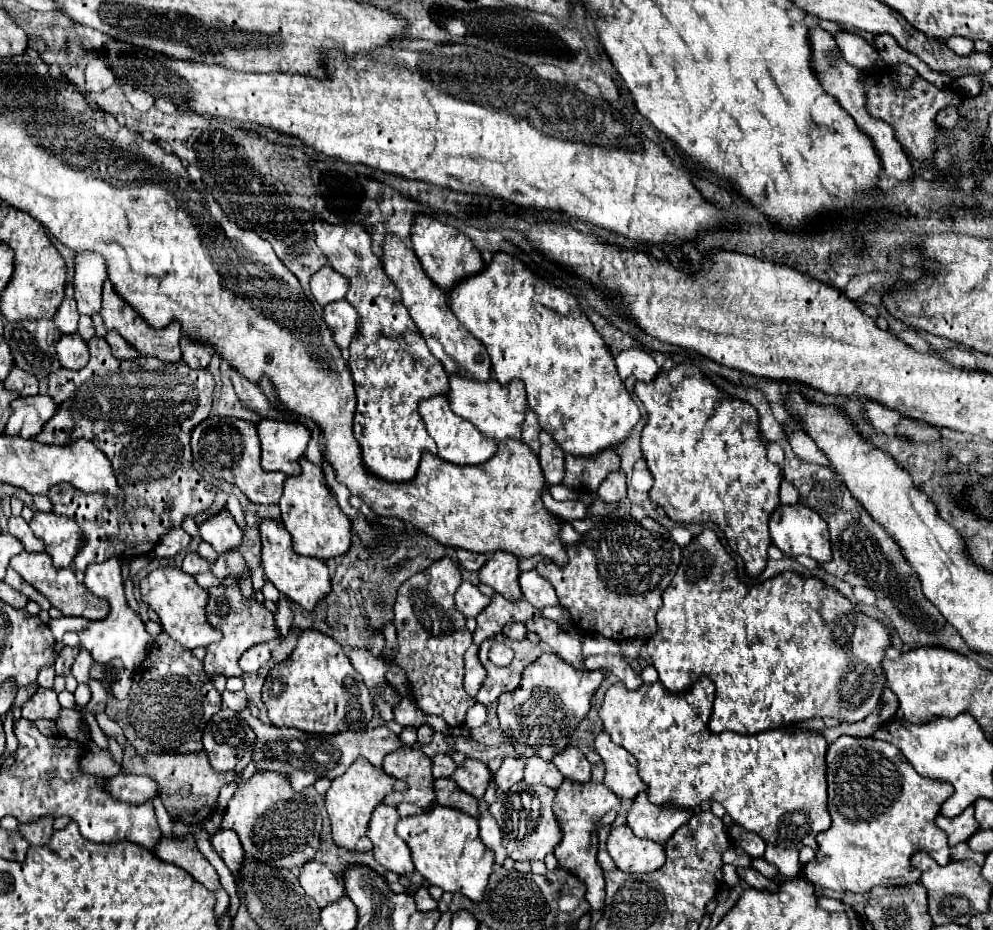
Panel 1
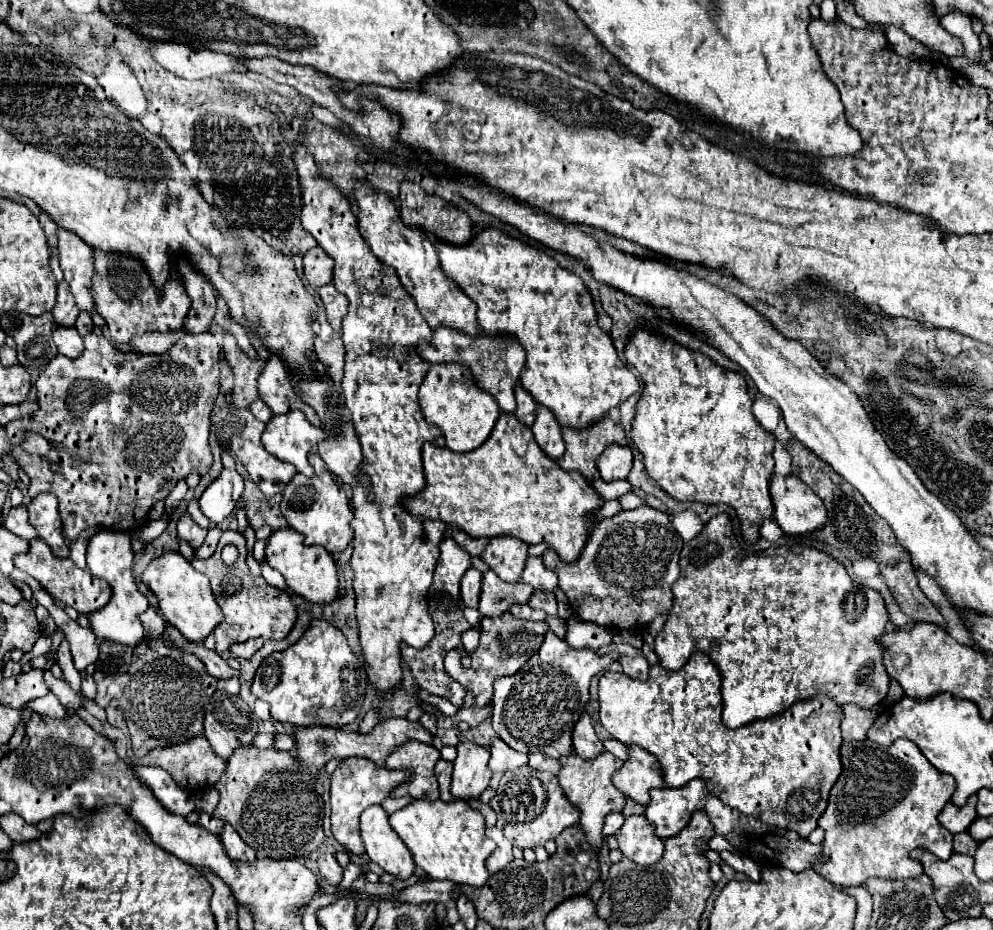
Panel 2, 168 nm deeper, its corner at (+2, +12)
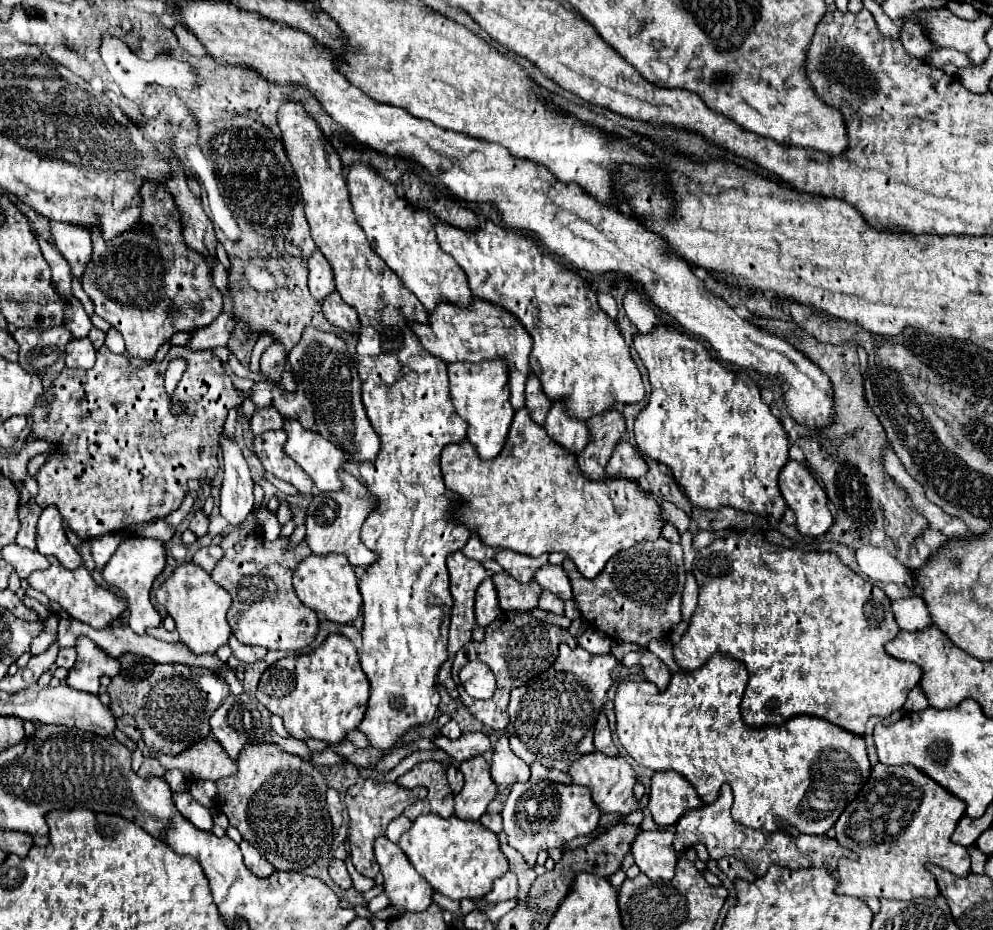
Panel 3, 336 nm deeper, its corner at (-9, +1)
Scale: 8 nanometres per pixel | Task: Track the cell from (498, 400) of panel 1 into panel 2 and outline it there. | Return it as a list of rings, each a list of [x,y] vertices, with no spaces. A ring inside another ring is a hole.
[[[442,325],[432,333],[432,341],[420,343],[416,347],[416,351],[420,353],[420,357],[424,357],[430,363],[454,363],[456,361],[456,363],[468,365],[472,369],[474,379],[480,385],[480,389],[484,389],[496,397],[500,411],[512,413],[516,409],[514,387],[516,387],[516,381],[524,367],[524,349],[514,337],[504,337],[504,335],[490,337],[484,333],[480,337],[470,337],[466,333],[460,333],[456,329]]]

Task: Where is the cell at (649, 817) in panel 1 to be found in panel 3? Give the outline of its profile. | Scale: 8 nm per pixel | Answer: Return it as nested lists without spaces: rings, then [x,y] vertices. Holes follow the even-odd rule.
[[[723,784],[719,798],[711,804],[705,804],[703,808],[693,808],[691,812],[685,812],[679,820],[679,824],[675,824],[675,840],[673,840],[673,848],[677,852],[691,848],[699,842],[703,842],[707,846],[707,852],[713,860],[719,860],[723,856],[733,856],[741,862],[747,864],[747,868],[755,874],[755,876],[763,876],[767,872],[769,866],[777,864],[789,870],[799,870],[799,868],[825,868],[829,872],[837,870],[837,860],[841,856],[847,856],[851,852],[847,852],[847,848],[839,846],[833,838],[827,836],[809,836],[809,834],[801,834],[797,830],[791,830],[791,836],[787,834],[769,834],[767,836],[759,830],[751,830],[747,826],[741,826],[739,822],[733,820],[731,816],[731,804],[733,804],[733,792],[731,786]]]

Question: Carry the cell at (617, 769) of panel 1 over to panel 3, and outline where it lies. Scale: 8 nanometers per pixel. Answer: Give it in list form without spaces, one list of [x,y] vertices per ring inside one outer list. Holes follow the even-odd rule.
[[[677,772],[653,774],[647,808],[659,826],[673,826],[687,810],[699,808],[701,804],[695,788]]]

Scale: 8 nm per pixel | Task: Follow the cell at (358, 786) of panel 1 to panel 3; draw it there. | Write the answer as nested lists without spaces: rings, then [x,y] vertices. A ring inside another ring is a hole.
[[[371,778],[359,780],[353,784],[345,794],[345,804],[349,812],[349,848],[351,848],[351,860],[359,874],[367,878],[375,878],[379,874],[379,864],[373,856],[373,840],[377,836],[383,836],[387,830],[387,824],[401,816],[407,806],[421,800],[425,794],[425,788],[403,788],[395,782],[375,782]]]

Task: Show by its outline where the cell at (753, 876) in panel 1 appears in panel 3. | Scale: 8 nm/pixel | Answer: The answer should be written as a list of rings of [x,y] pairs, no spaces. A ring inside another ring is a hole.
[[[721,858],[719,860],[719,866],[721,866],[721,870],[727,874],[727,878],[733,882],[735,878],[747,878],[749,882],[753,882],[755,880],[755,876],[753,876],[753,872],[749,872],[747,870],[747,866],[743,864],[743,862],[739,862],[739,860],[735,860],[735,858]]]

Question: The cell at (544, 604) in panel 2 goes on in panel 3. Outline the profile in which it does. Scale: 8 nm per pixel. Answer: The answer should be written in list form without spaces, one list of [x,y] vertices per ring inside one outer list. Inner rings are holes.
[[[543,592],[539,598],[539,608],[553,612],[553,614],[563,614],[563,600],[559,600],[557,596],[553,596],[551,592]]]

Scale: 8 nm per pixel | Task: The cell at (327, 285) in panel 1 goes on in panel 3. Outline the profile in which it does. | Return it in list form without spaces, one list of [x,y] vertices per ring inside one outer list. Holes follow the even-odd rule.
[[[315,252],[309,258],[309,292],[319,302],[323,302],[331,292],[335,292],[333,268],[327,264],[321,252]]]

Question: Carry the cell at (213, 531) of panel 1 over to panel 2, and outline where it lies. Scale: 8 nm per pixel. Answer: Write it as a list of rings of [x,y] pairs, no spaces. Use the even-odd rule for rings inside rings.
[[[222,469],[222,473],[208,485],[200,497],[200,507],[212,523],[220,523],[234,513],[234,507],[244,491],[244,479],[236,469]]]

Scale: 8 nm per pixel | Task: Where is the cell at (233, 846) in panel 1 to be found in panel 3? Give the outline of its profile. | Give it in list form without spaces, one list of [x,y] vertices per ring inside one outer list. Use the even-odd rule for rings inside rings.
[[[243,840],[243,842],[239,844],[239,848],[241,848],[241,854],[243,854],[245,866],[247,866],[255,876],[267,878],[267,876],[273,872],[273,866],[271,866],[247,840]]]

